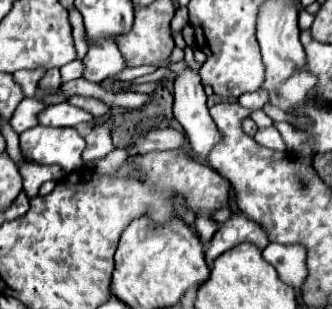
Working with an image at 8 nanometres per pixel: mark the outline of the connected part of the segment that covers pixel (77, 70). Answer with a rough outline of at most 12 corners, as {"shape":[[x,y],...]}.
{"shape":[[81,61],[61,67],[63,83],[79,79],[83,73]]}

